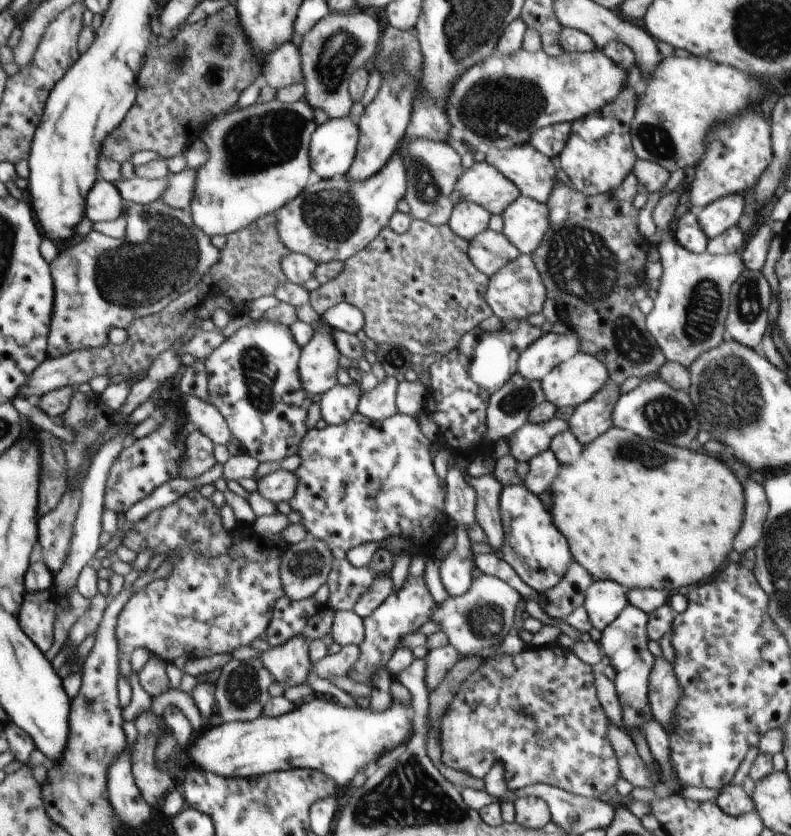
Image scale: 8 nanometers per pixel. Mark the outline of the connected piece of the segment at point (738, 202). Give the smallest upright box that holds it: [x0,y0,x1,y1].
[696,195,744,239]

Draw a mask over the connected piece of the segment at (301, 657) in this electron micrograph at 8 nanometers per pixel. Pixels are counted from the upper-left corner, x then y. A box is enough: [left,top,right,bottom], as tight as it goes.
[260,637,313,689]

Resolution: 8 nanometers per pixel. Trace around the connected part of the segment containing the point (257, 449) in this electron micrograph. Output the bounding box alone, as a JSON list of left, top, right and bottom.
[205,320,312,462]

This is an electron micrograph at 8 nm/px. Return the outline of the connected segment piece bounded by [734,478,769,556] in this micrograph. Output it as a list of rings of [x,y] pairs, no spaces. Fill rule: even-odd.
[[[748,478],[743,486],[745,494],[744,524],[734,540],[734,550],[744,556],[746,550],[755,548],[763,533],[769,506],[763,486]]]

